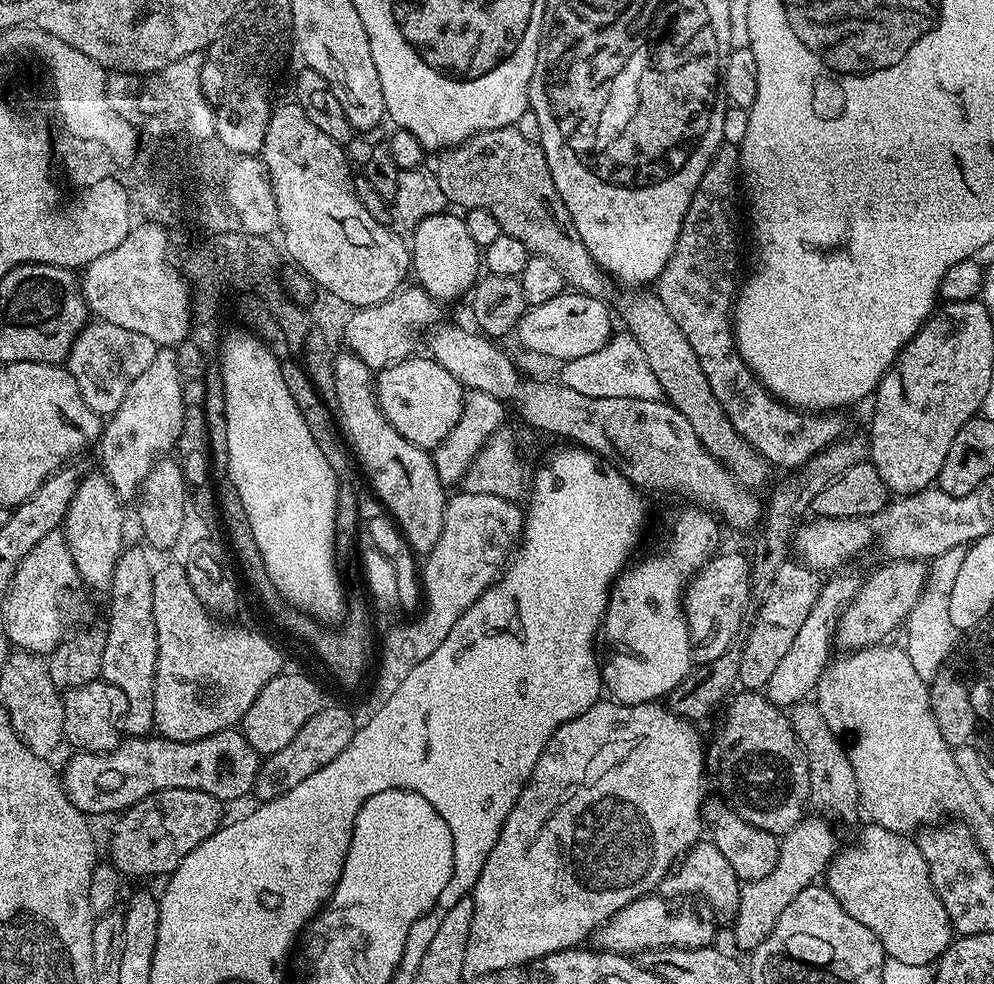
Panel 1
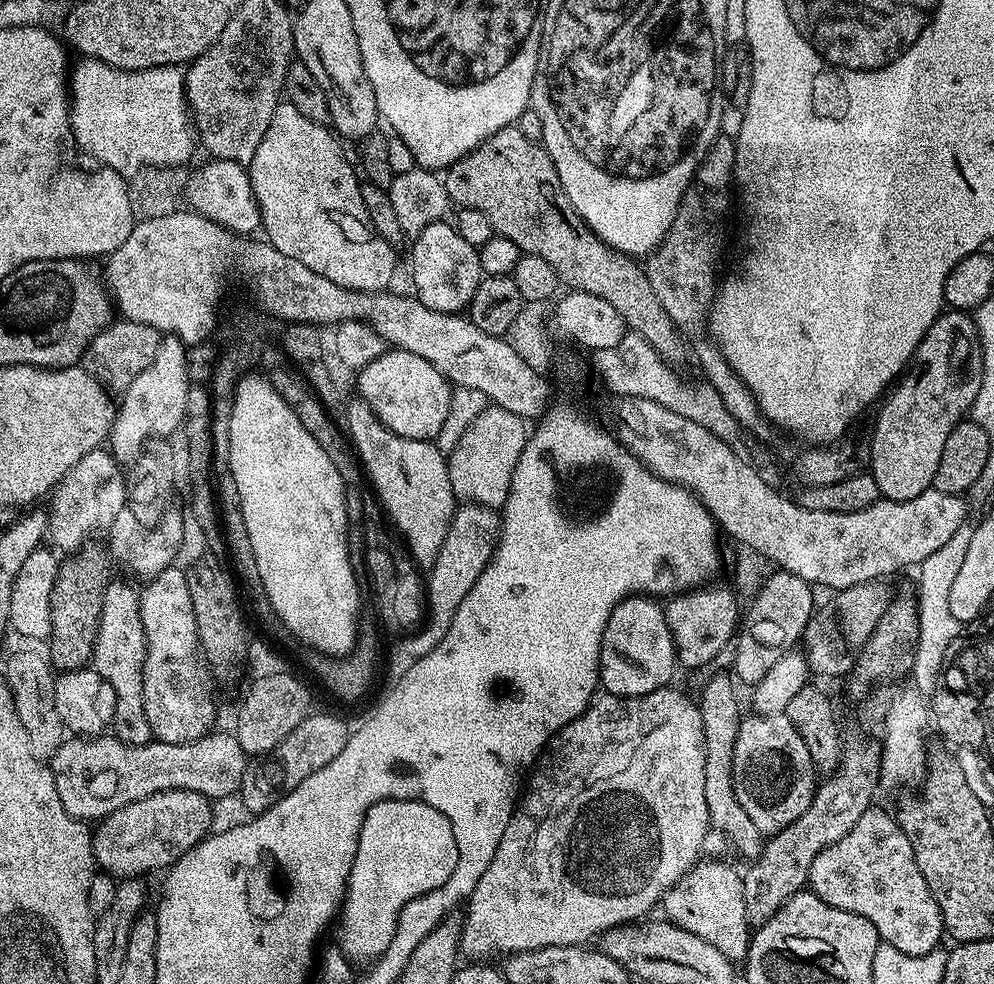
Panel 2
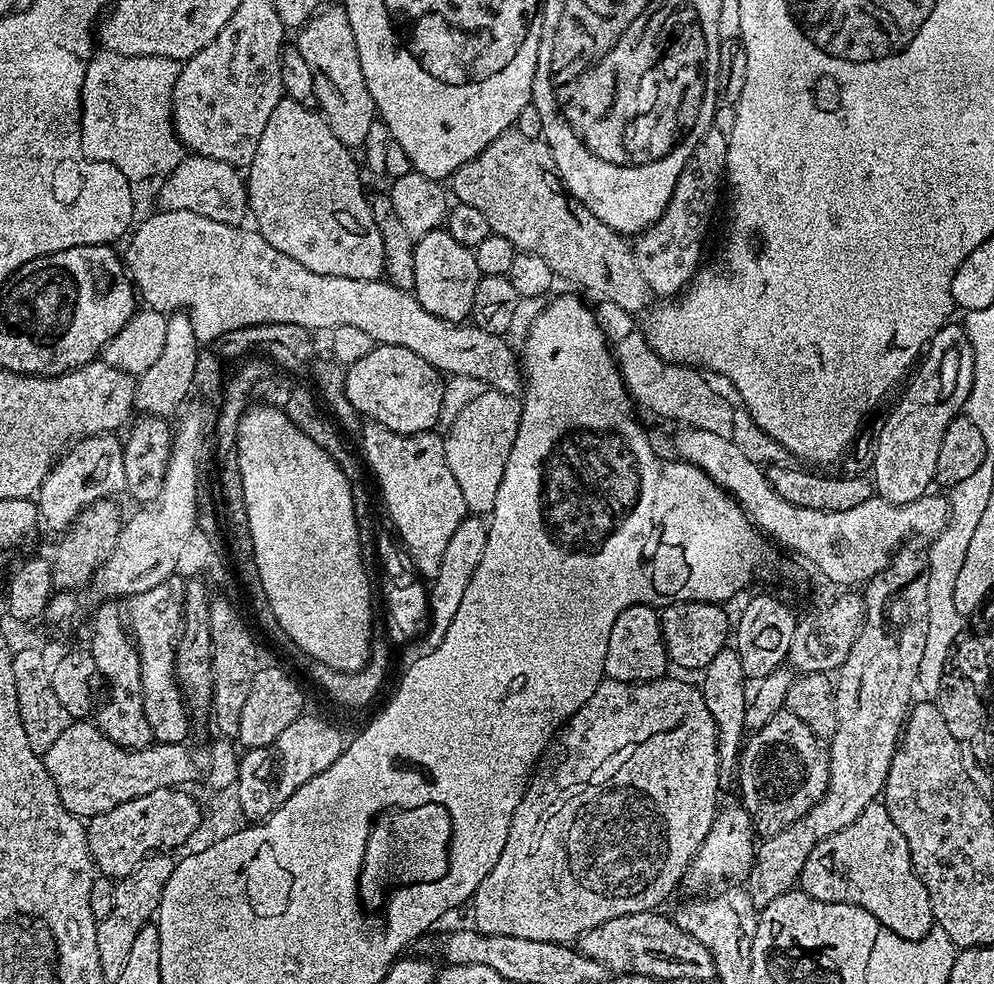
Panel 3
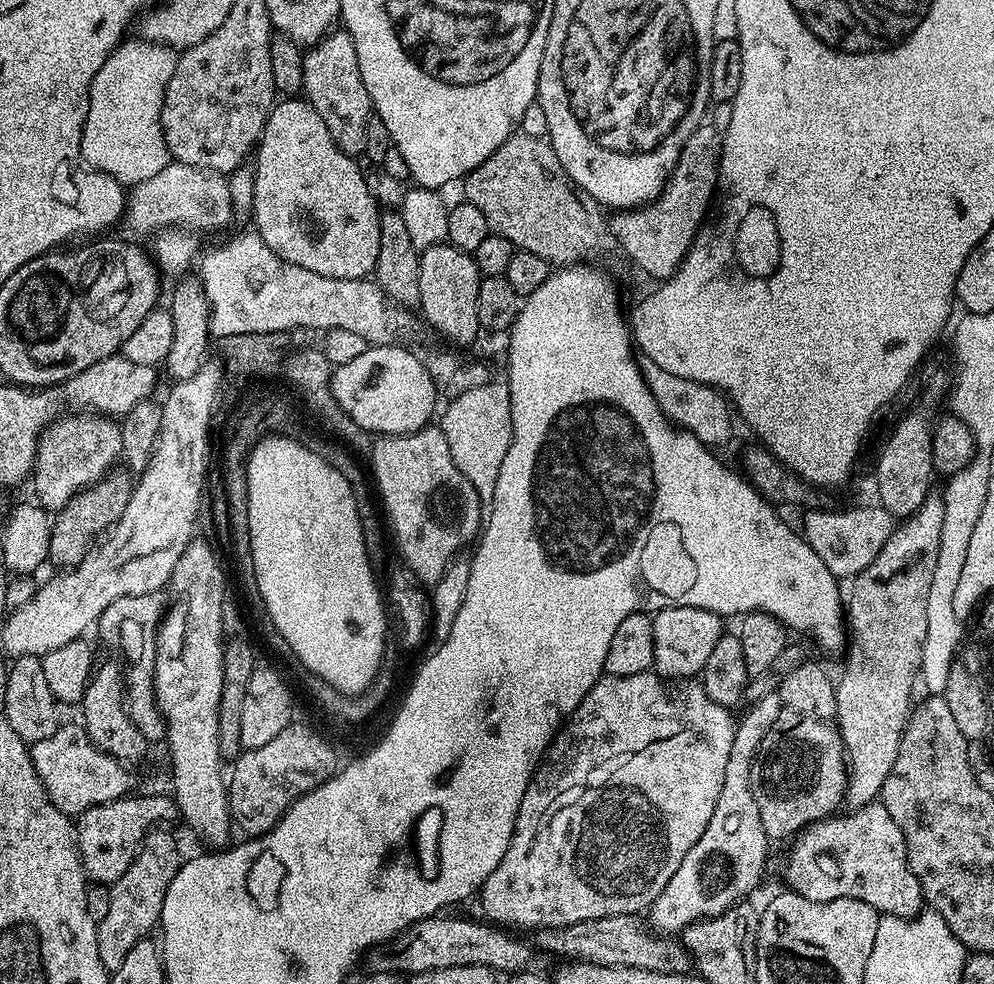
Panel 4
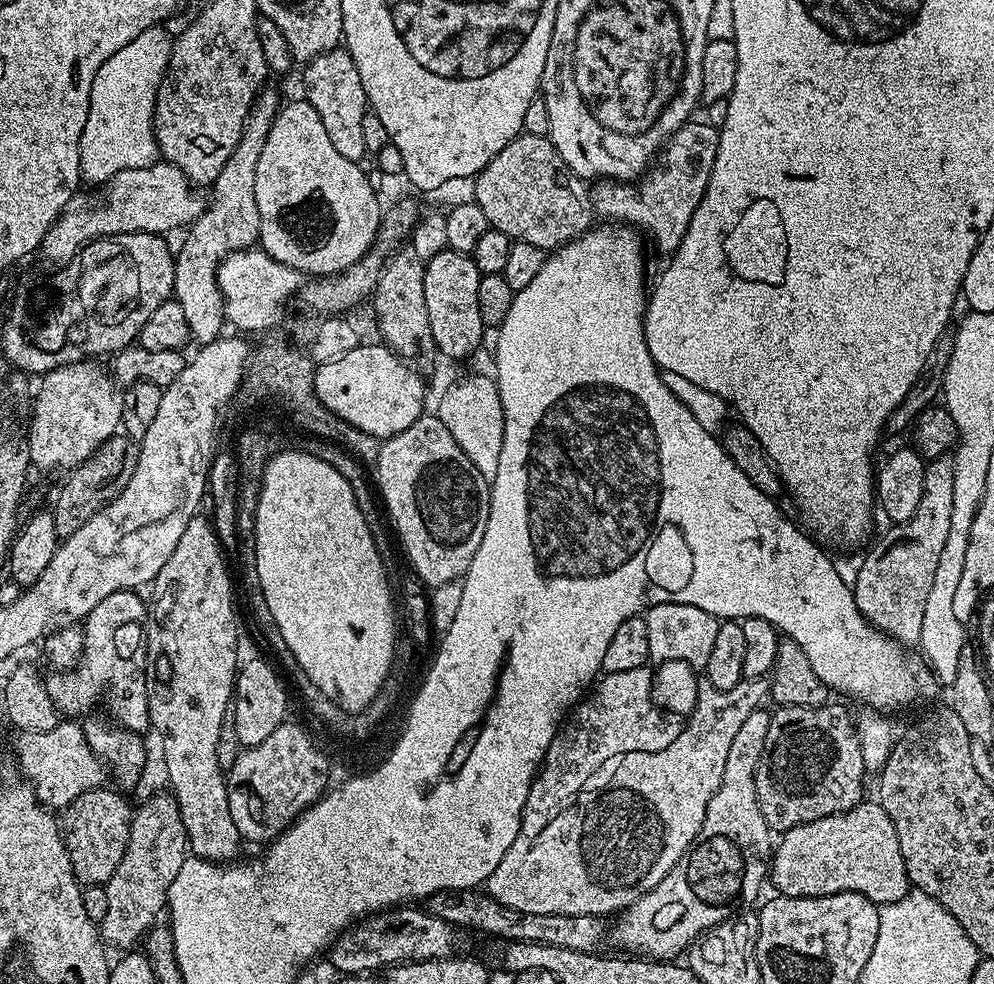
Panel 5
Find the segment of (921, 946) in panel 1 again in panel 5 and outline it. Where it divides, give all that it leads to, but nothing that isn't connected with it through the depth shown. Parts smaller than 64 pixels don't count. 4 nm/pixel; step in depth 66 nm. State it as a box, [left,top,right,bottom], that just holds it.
[770,802,910,904]

